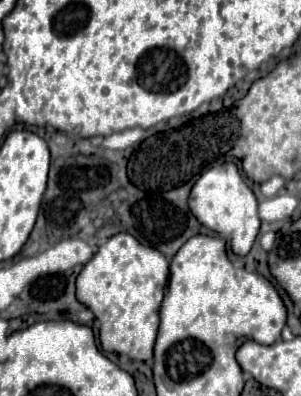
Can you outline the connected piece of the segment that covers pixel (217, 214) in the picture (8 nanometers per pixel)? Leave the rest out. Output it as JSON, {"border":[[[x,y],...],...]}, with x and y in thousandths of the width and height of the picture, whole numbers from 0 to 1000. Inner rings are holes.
{"border":[[[748,407],[678,429],[664,439],[664,452],[638,472],[625,518],[645,538],[645,548],[678,573],[718,583],[731,598],[744,598],[771,619],[771,634],[784,644],[824,644],[824,634],[837,629],[844,604],[864,583],[857,508],[850,508],[837,477],[811,462],[777,409]]]}

